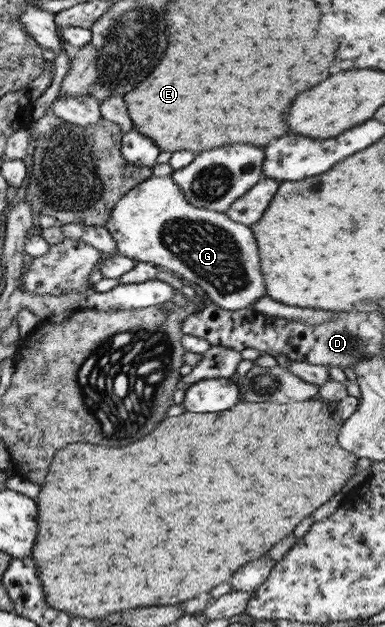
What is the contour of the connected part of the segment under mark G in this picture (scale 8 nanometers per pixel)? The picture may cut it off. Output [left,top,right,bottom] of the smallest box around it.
[104,175,267,310]

